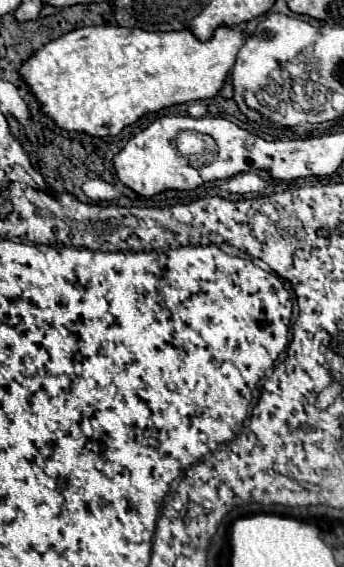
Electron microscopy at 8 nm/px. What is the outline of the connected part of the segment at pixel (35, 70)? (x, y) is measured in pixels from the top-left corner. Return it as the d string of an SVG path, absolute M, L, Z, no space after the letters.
M118 25L82 27L50 41L36 51L22 67L20 77L30 85L32 93L42 103L42 111L50 115L58 127L82 131L94 137L118 135L146 113L154 113L172 105L182 105L198 99L212 99L220 93L226 75L234 67L236 53L242 47L246 33L222 25L208 41L198 41L192 31L140 31Z

